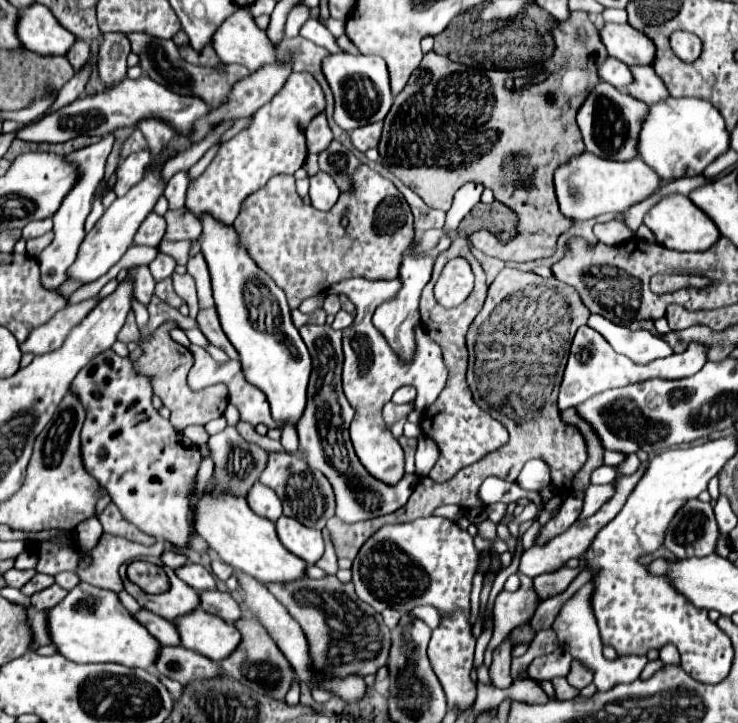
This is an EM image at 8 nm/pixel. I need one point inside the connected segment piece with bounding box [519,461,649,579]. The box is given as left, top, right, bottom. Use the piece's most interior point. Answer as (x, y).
(537, 560)

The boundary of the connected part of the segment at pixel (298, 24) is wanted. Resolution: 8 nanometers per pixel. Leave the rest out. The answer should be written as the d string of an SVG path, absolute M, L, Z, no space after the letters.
M301 3L301 5L295 5L289 15L287 15L287 23L285 23L285 37L297 37L299 35L299 29L303 27L303 23L311 17L311 7Z

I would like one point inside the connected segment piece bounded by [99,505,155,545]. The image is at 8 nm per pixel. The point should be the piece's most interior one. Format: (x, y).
(113, 524)

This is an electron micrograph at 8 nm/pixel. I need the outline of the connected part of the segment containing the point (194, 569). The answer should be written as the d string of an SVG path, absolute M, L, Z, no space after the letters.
M189 563L189 565L181 567L181 569L177 569L175 573L179 575L181 581L185 581L195 591L213 591L213 589L217 589L215 577L203 565Z

